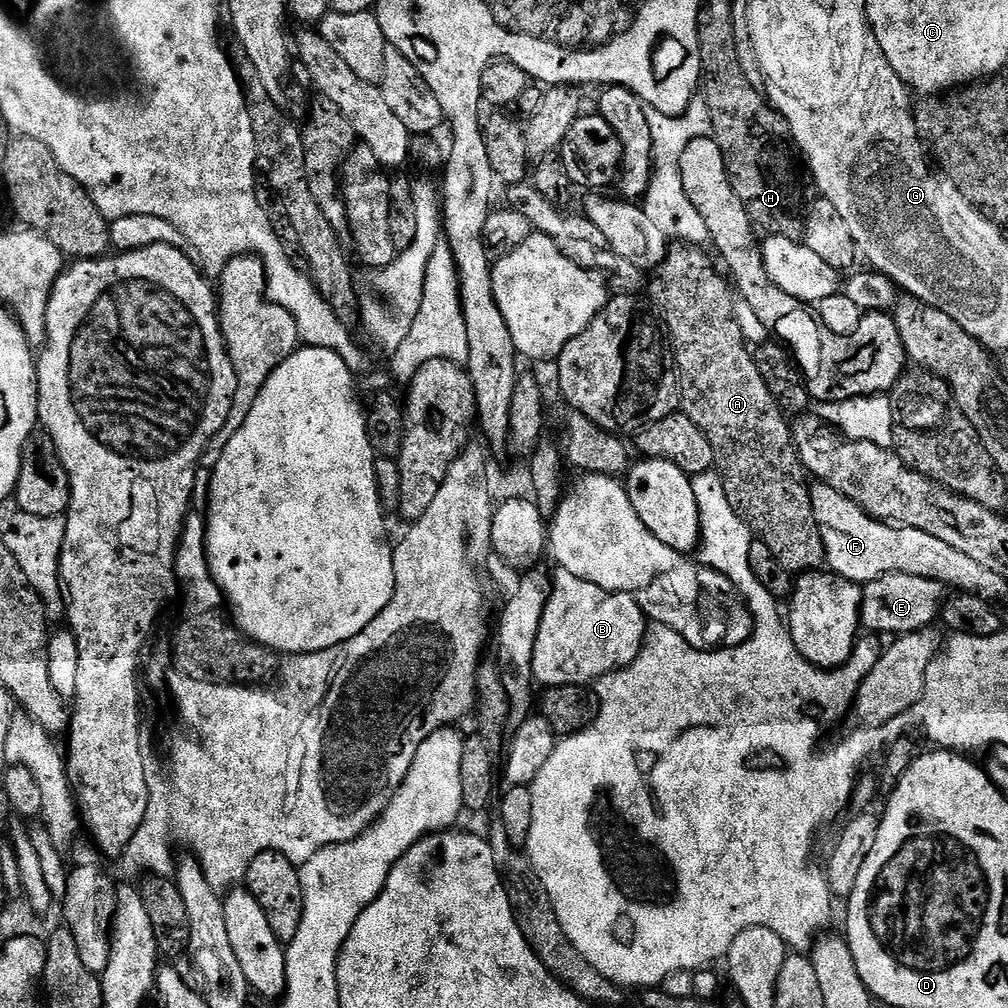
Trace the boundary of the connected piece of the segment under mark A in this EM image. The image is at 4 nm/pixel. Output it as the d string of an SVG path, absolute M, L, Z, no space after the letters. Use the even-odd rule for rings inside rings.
M676 242L669 247L668 252L664 255L664 260L662 263L658 265L657 268L654 269L654 275L656 276L653 278L653 280L650 280L650 286L652 282L652 296L650 295L650 300L653 305L661 313L664 312L672 312L672 324L673 328L670 328L670 348L671 351L674 353L674 363L676 366L676 370L678 373L678 396L679 396L679 407L682 409L685 416L688 416L690 418L690 422L694 422L694 426L698 426L698 430L702 430L702 434L706 434L706 442L710 442L710 446L714 450L714 458L716 459L716 463L714 465L715 471L718 473L721 480L724 481L724 489L726 490L726 498L730 498L730 506L734 506L734 510L738 513L739 516L742 517L744 521L747 522L748 528L751 530L753 537L757 540L761 540L762 542L766 542L766 546L770 546L770 550L774 553L774 558L778 558L778 562L782 565L782 567L785 568L787 572L793 573L793 574L801 574L805 572L814 572L820 569L823 569L825 567L826 561L824 559L824 543L822 542L822 534L820 533L820 527L818 526L818 522L814 518L814 510L812 509L812 490L810 487L810 477L804 467L803 462L800 460L800 453L794 443L794 432L793 429L790 427L788 428L788 421L789 417L786 415L786 413L783 411L783 409L780 408L779 403L775 400L775 398L772 396L770 390L767 388L766 382L763 380L763 378L759 374L758 366L755 364L753 360L753 353L750 351L749 345L746 343L744 336L742 334L742 330L739 328L739 322L736 320L736 313L733 311L734 308L734 299L732 300L732 296L730 293L728 293L728 288L730 290L730 284L727 279L723 276L719 276L718 273L716 273L716 268L714 265L712 265L712 260L710 257L707 256L706 253L702 252L704 250L701 250L697 245L695 244L687 244L687 243L681 243Z

